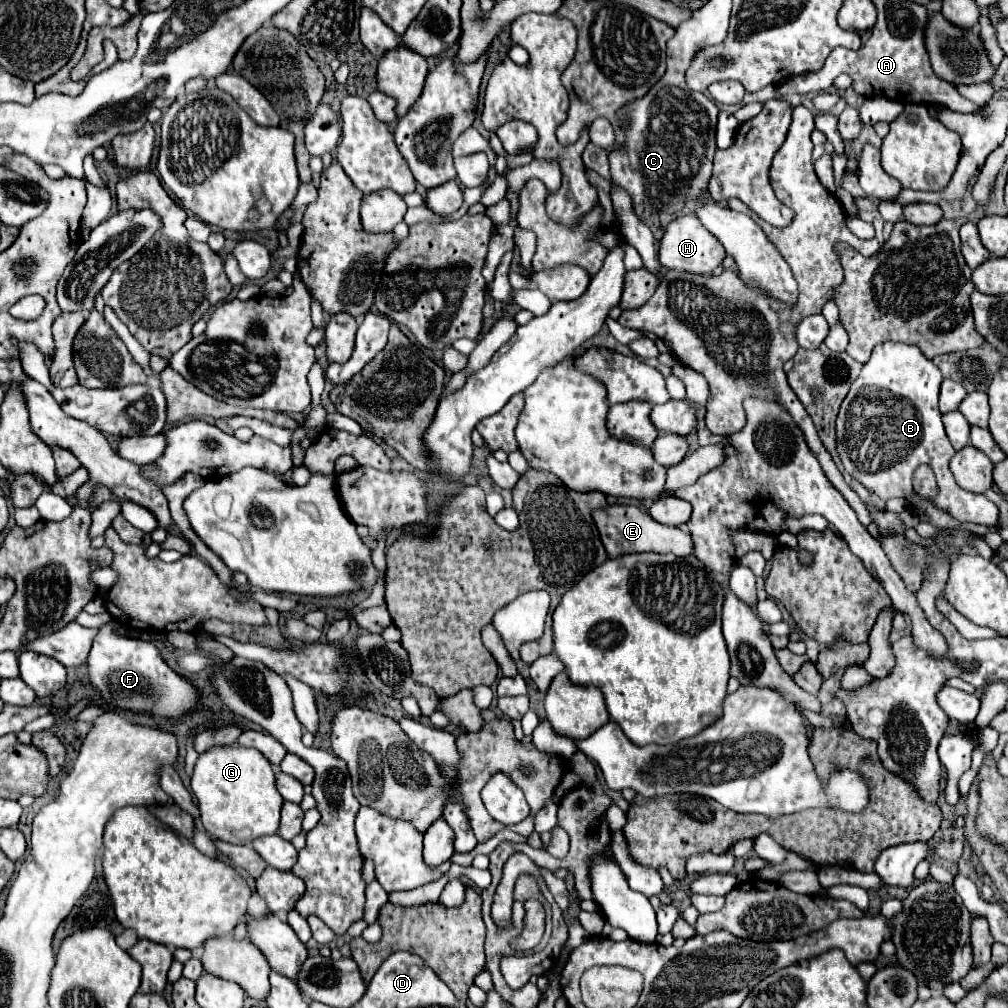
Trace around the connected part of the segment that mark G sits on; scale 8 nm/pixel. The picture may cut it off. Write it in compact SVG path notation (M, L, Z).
M214 746L200 754L192 776L192 792L198 798L202 826L218 840L246 844L278 830L284 800L274 786L270 762L254 748Z

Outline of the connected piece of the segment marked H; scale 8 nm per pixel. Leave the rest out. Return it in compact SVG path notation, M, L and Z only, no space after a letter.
M680 216L672 220L660 240L660 264L664 268L676 268L686 270L694 274L710 274L726 256L726 250L722 250L722 244L698 222L696 216Z

